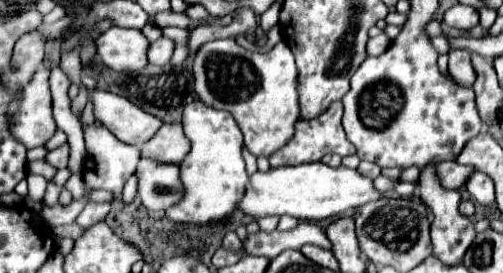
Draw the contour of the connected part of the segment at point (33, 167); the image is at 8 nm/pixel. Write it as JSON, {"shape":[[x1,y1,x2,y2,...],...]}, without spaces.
{"shape":[[30,161,28,163,28,173,38,173,38,175,42,175,50,181,54,177,56,169,50,167,50,163,46,163,46,161]]}

